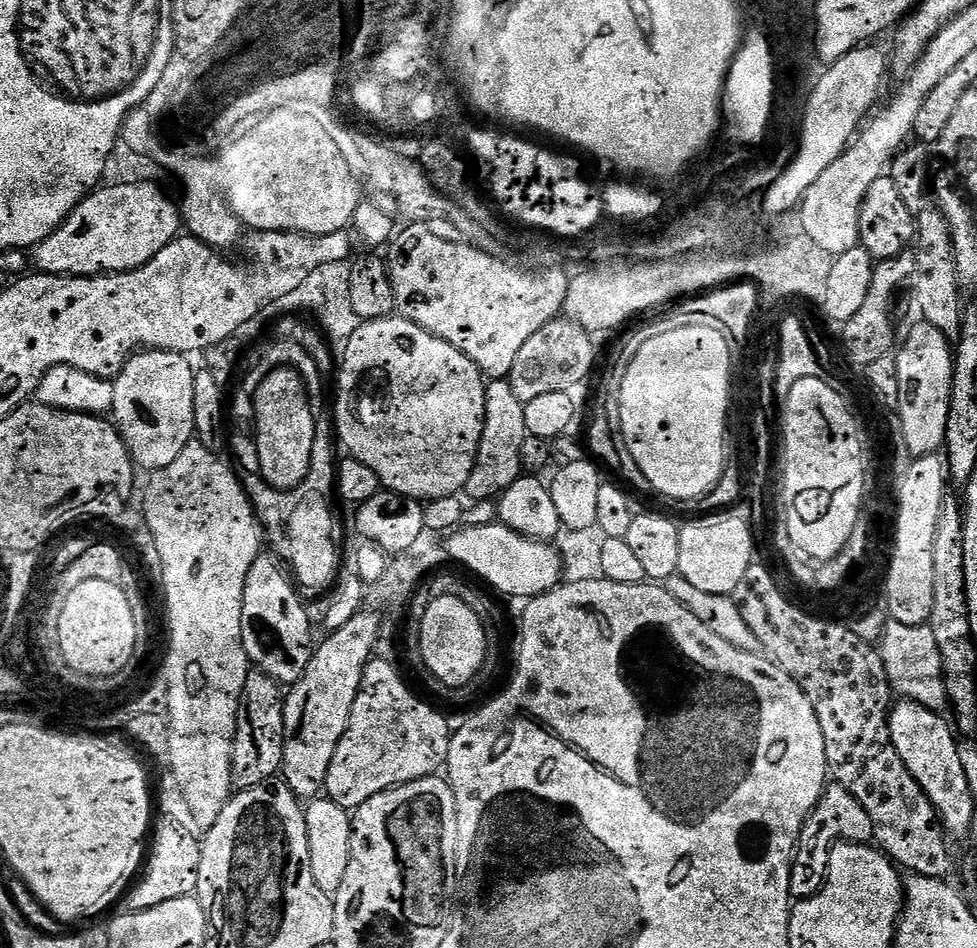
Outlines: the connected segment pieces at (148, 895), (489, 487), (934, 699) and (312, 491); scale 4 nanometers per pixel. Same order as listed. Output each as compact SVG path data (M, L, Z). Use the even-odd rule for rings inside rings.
M164 816L159 820L160 817L155 821L154 831L150 836L150 851L147 853L142 875L135 881L131 891L127 893L127 911L150 910L154 906L162 906L162 902L191 896L198 886L201 841L198 836L195 836L197 833L187 823L184 825L176 816Z
M492 378L484 389L486 406L484 407L484 425L482 438L476 451L476 461L464 492L469 501L496 500L500 493L519 480L522 475L522 444L529 436L526 426L524 403L518 400L509 381L504 378Z
M889 623L885 627L879 650L884 658L888 683L903 699L912 700L934 712L949 707L938 642L934 642L934 634L925 625Z
M320 418L316 422L314 454L310 458L310 470L306 474L304 481L297 488L291 490L272 488L255 472L244 472L242 476L244 490L248 493L248 499L252 501L255 511L260 514L272 512L274 519L281 520L284 523L284 540L288 543L288 560L292 563L290 572L294 577L295 583L305 593L307 593L306 591L324 592L326 590L328 592L337 583L338 573L342 568L340 567L340 552L332 545L332 496L334 500L336 470L338 467L336 448L338 449L338 437L334 431L333 421Z

